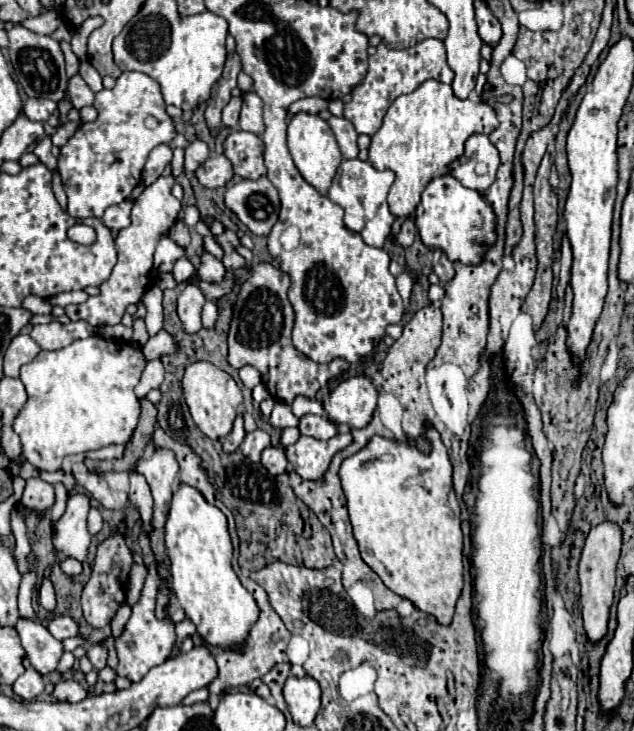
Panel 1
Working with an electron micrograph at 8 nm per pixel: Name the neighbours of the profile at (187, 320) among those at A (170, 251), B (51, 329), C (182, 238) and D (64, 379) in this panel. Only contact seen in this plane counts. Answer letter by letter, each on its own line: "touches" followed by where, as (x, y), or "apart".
A: apart
B: apart
C: apart
D: apart

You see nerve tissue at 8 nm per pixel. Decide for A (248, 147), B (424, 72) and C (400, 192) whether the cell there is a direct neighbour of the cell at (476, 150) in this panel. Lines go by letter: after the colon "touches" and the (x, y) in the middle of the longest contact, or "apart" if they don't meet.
A: apart
B: apart
C: touches (464, 148)

